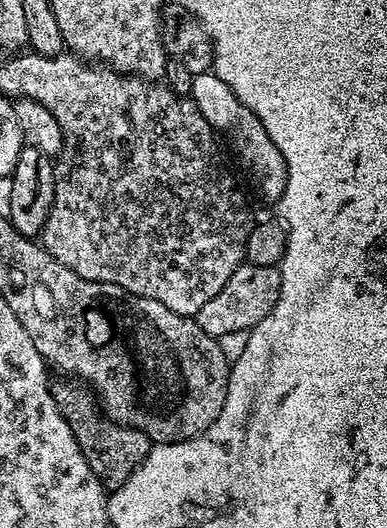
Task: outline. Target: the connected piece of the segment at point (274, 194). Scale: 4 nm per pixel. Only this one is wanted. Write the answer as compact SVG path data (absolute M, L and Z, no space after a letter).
M209 70L193 76L190 83L190 99L198 106L198 110L202 110L202 118L210 122L217 137L224 139L225 136L228 139L228 144L236 151L241 166L248 171L257 194L264 200L279 201L286 186L286 158L282 158L278 146L274 146L270 134L266 134L266 126L258 122L256 115L238 99L234 90L230 90L230 86L226 86L226 82L222 82L222 78L216 76L215 72Z

